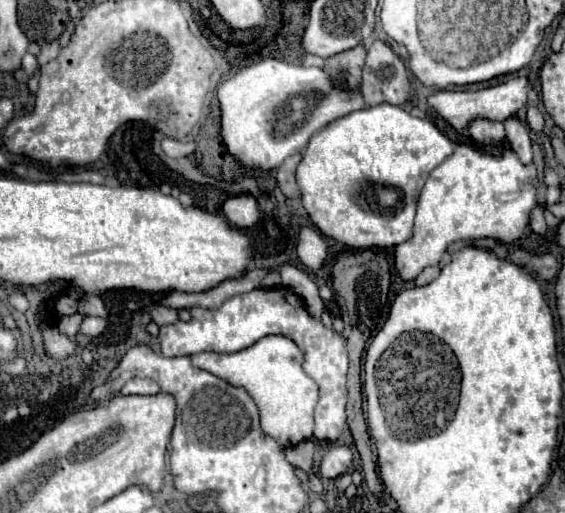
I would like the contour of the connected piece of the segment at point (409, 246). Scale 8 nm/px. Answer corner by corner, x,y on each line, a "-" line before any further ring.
457,145
455,153
437,165
421,195
415,217
413,237
395,247
395,267
405,281
413,281
425,267
437,265
453,241
491,237
513,244
529,225
531,211
537,207
537,167
523,165
515,151
489,155
477,147

